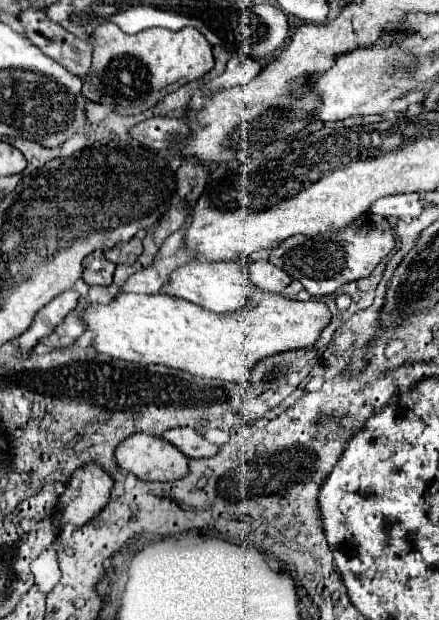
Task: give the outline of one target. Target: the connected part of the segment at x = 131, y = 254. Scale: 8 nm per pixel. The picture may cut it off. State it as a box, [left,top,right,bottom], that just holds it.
[105,238,143,264]

